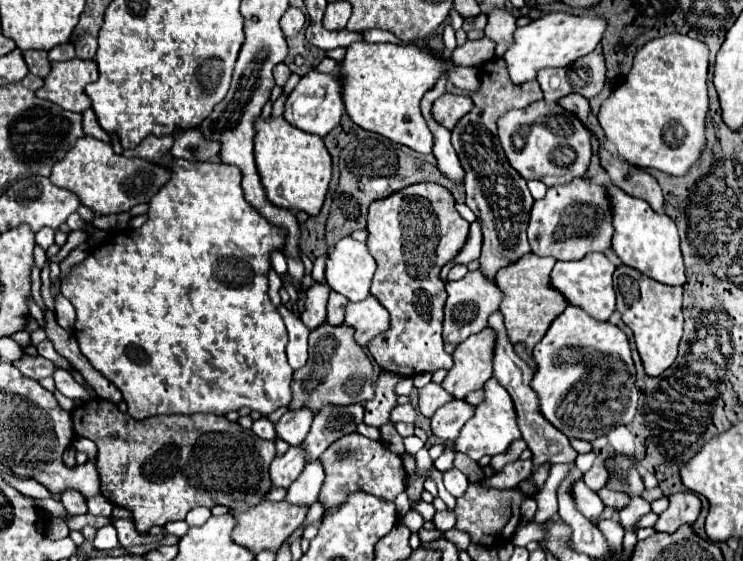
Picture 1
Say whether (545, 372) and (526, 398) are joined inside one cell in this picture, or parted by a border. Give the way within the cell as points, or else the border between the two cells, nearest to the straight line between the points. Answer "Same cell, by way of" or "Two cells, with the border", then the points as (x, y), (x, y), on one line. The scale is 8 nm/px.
Two cells, with the border (534, 370), (530, 385), (539, 397), (539, 412), (543, 414), (548, 423), (551, 423), (572, 441)

